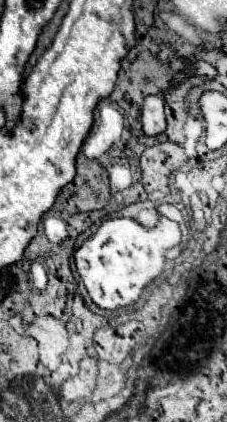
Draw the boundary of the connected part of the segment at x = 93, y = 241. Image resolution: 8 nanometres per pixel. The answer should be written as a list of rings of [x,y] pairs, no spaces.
[[[109,218],[75,252],[75,264],[91,300],[99,308],[115,310],[139,300],[143,288],[163,272],[165,252],[179,244],[179,240],[179,224],[167,218],[161,218],[155,230],[147,230],[131,218]]]

